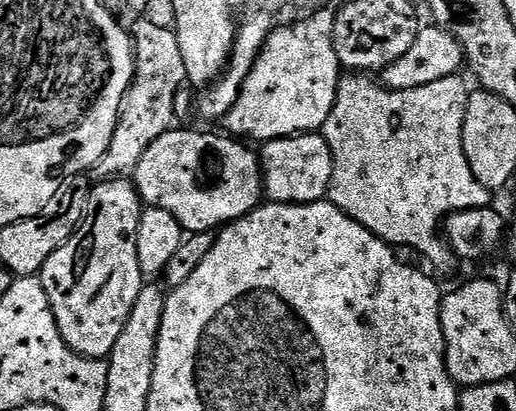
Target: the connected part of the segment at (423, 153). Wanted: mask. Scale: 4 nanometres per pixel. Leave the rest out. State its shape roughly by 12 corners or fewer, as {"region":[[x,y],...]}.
{"region":[[457,75],[341,80],[327,200],[444,269],[485,208]]}

